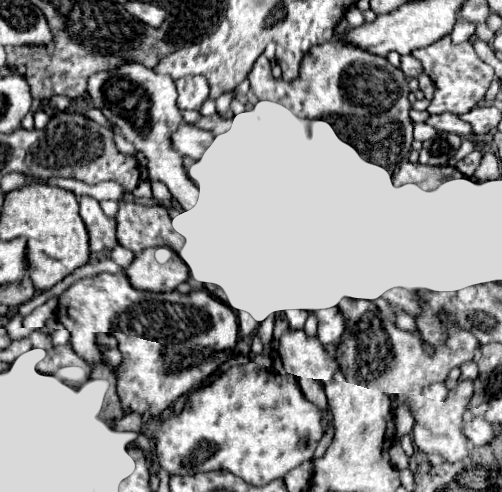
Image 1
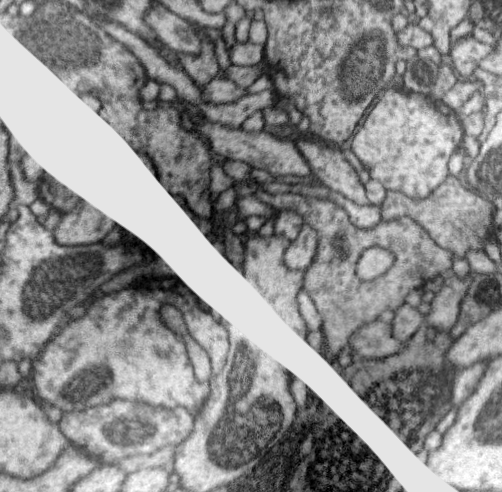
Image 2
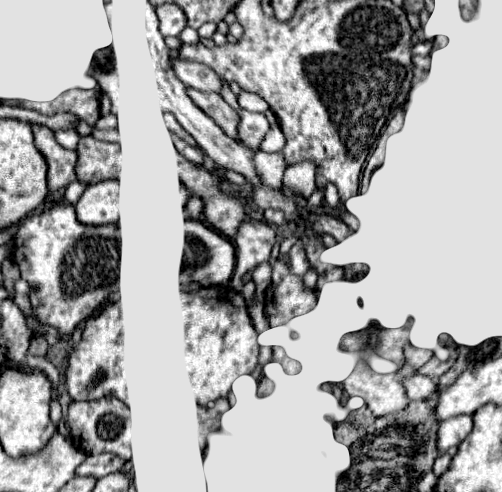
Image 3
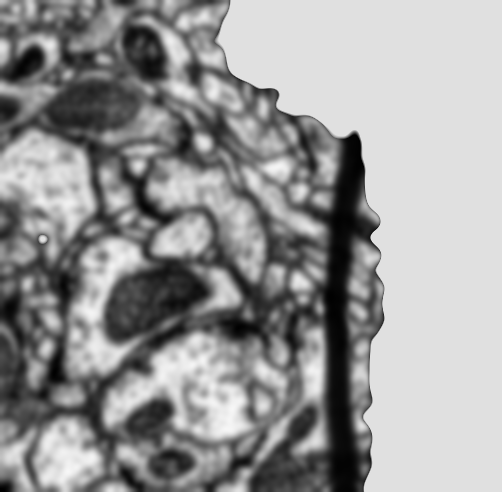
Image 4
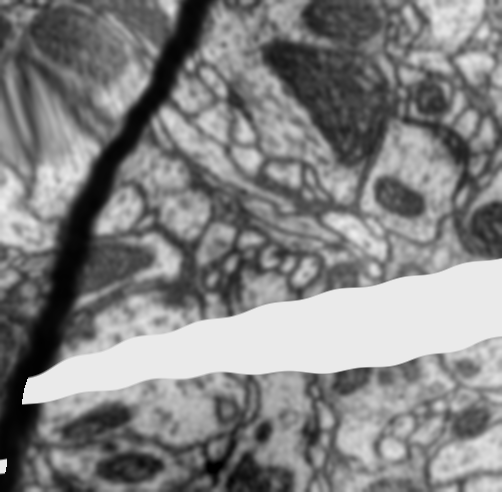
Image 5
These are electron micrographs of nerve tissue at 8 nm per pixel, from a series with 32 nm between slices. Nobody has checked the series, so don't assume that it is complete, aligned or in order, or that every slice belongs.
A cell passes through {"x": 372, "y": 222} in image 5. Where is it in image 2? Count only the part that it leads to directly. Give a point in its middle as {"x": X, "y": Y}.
{"x": 374, "y": 191}

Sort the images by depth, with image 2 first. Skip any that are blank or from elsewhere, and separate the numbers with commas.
2, 4, 5, 1, 3

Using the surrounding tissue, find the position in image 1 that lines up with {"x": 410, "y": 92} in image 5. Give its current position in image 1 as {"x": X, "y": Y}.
{"x": 422, "y": 144}

